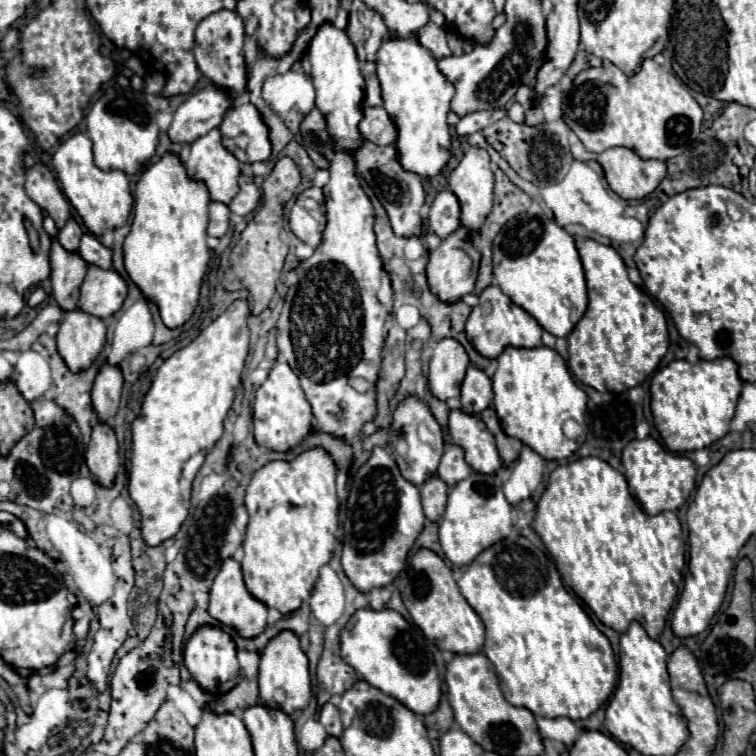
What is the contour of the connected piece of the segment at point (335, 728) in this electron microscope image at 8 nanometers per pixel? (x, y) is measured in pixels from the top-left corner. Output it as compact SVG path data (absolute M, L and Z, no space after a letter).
M326 704L322 706L322 712L320 712L320 724L326 728L328 736L336 736L340 738L342 736L342 722L340 722L340 714L338 714L338 708L334 704Z

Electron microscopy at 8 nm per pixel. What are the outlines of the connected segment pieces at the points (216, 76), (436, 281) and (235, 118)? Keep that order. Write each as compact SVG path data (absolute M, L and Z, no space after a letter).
M220 10L204 18L196 28L196 64L202 74L220 90L226 90L234 100L238 100L240 92L246 86L246 60L244 60L244 20L232 10Z
M460 226L454 234L450 234L448 238L444 238L440 242L436 252L430 254L430 260L428 260L428 266L426 266L428 286L430 286L430 292L436 294L442 302L448 302L448 304L458 302L474 290L478 264L480 264L480 254L472 248L468 238L470 238L470 230Z
M250 104L230 108L220 126L222 144L240 162L264 162L270 158L268 128L262 122L260 112Z

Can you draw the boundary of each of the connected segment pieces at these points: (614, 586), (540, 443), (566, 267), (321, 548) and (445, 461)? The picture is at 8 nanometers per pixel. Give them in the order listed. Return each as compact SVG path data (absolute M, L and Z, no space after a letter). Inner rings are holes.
M588 456L558 466L550 474L548 486L538 500L532 528L554 558L564 584L586 602L586 606L604 626L622 634L628 630L630 622L636 620L638 624L642 624L650 638L658 640L666 626L668 612L678 596L674 576L678 576L684 568L682 526L674 512L660 512L656 516L644 514L634 502L626 478L608 462Z
M546 346L538 348L506 348L498 356L498 370L492 378L494 410L502 424L502 430L524 442L538 452L544 460L562 460L572 456L587 433L586 394L572 380L562 356ZM572 420L581 425L585 433L577 439L564 436L562 424Z
M512 218L492 242L492 266L502 292L554 336L566 338L586 312L586 280L574 238L552 220Z
M306 450L292 462L270 462L256 470L244 504L250 516L246 538L244 538L244 560L242 574L248 592L260 600L266 608L276 608L280 614L292 614L310 596L318 580L318 572L332 558L334 532L338 530L338 500L336 500L336 466L332 458L320 450Z
M448 444L446 450L444 450L444 456L442 456L442 462L438 466L438 478L446 482L448 488L452 488L454 484L458 484L462 478L468 478L472 474L472 468L466 464L464 460L464 450L454 446L454 444Z

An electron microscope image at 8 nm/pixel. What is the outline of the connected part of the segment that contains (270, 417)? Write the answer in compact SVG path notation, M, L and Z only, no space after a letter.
M276 362L266 382L256 390L254 400L254 440L274 452L290 452L312 430L312 410L300 388L298 376L286 362Z

